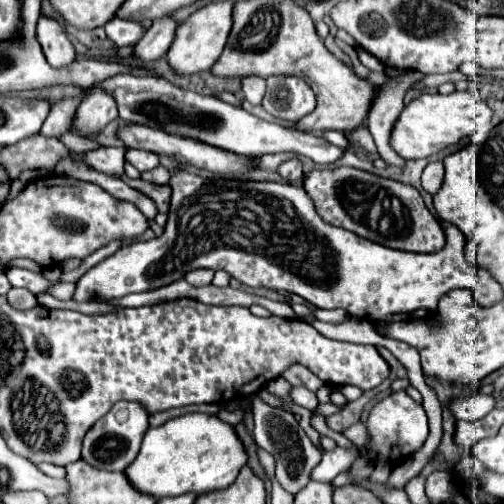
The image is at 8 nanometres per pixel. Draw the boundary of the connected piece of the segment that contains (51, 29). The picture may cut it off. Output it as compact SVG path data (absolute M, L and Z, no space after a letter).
M41 17L37 25L37 41L41 43L45 59L51 67L61 69L75 61L75 49L57 21Z

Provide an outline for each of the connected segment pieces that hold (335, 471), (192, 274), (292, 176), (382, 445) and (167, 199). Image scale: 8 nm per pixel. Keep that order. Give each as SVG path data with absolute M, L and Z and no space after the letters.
M335 447L333 451L325 451L319 465L311 471L311 481L333 481L343 469L351 467L355 461L355 453L343 447Z
M209 269L189 271L189 275L185 275L185 281L189 281L193 287L205 287L205 285L211 285L211 279L213 279L213 271L209 271Z
M289 159L289 161L281 163L277 171L279 171L279 175L281 175L283 179L299 181L299 179L301 179L301 175L303 175L303 165L301 165L301 161L299 161L299 159Z
M405 391L391 393L387 399L377 403L371 409L371 415L367 419L367 429L375 443L379 459L387 457L397 463L405 461L411 453L415 453L429 435L429 423L427 423L427 413L425 413L423 405L413 401Z
M127 175L121 177L125 183L129 183L133 189L145 193L147 197L151 197L159 209L159 213L169 213L169 205L171 205L171 185L157 185L157 183L147 183L143 179L129 179Z

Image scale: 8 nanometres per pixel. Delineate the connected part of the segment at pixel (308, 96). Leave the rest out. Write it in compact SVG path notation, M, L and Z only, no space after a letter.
M269 77L263 107L277 119L299 121L315 109L311 87L297 77Z

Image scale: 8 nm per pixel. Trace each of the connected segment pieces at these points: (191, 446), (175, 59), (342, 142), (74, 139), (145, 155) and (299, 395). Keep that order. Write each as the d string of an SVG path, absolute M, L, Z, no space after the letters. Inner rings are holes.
M189 413L171 419L161 427L147 429L141 451L125 469L125 475L137 491L163 499L185 493L201 495L225 489L235 481L245 463L247 453L231 425L223 423L215 415Z
M225 1L211 3L211 5L197 9L193 15L189 15L187 21L183 21L177 27L175 39L165 55L177 75L193 75L199 71L209 71L213 67L213 63L219 59L219 55L227 43L227 35L231 31L231 11L233 11L233 3L225 3Z
M325 131L325 135L323 135L329 143L333 143L333 145L337 145L341 151L345 151L347 147L349 147L349 141L345 139L345 135L341 133L341 131Z
M65 133L65 135L61 137L61 141L69 147L71 153L83 153L83 151L91 151L91 149L99 147L97 141L93 141L93 139L85 139L85 137L75 135L75 133Z
M127 149L125 151L125 161L129 161L141 173L159 165L157 155L153 155L151 151L141 151L141 149Z
M295 387L291 395L293 395L293 399L295 399L301 407L305 407L305 409L309 409L309 411L313 411L313 409L319 405L317 395L315 395L313 391L305 389L305 387Z

